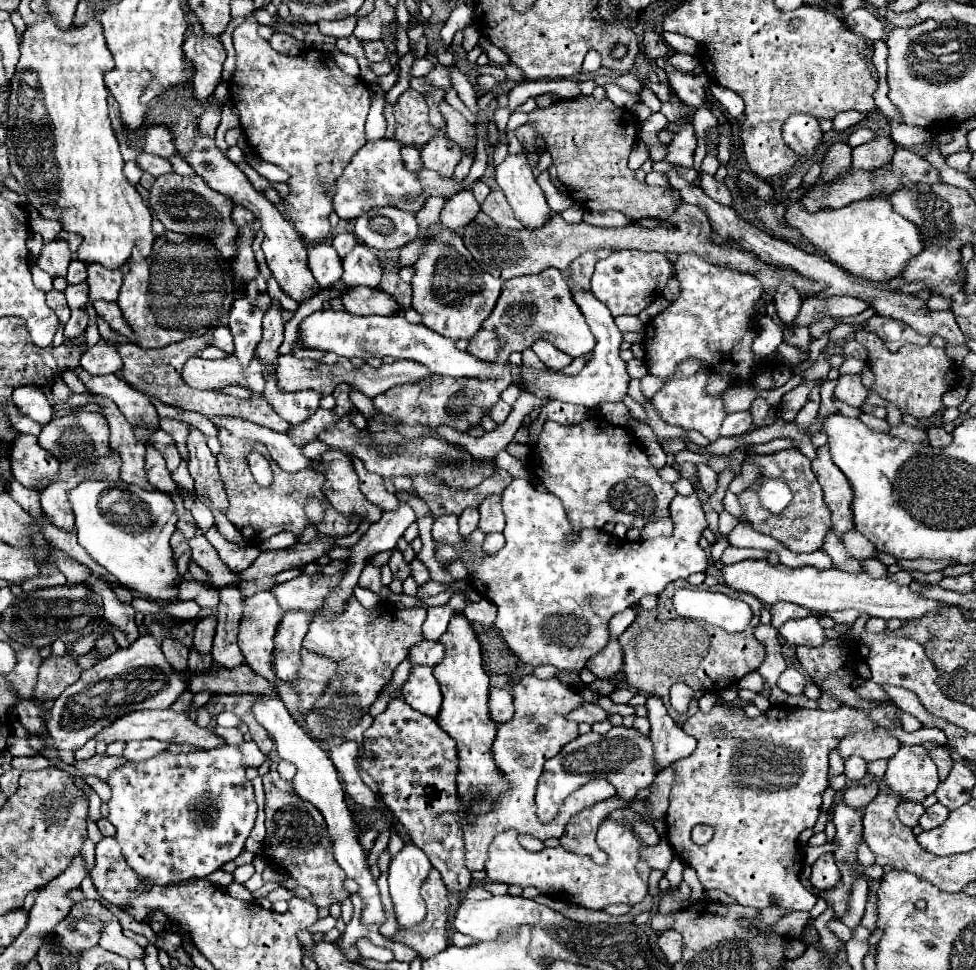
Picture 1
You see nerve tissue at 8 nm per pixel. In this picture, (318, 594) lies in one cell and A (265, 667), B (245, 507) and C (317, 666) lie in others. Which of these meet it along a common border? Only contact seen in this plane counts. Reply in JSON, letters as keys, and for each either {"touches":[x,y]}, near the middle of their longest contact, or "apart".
{"A":{"touches":[277,600]},"B":"apart","C":"apart"}

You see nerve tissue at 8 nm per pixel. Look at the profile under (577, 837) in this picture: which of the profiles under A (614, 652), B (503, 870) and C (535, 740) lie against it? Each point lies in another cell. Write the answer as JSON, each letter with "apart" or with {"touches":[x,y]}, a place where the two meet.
{"A":"apart","B":{"touches":[597,847]},"C":{"touches":[583,810]}}

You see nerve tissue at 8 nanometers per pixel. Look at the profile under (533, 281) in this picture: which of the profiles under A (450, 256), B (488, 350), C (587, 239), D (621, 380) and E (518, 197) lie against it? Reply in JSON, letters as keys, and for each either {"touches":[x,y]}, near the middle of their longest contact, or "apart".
{"A":{"touches":[495,304]},"B":{"touches":[497,339]},"C":{"touches":[535,273]},"D":{"touches":[581,311]},"E":"apart"}

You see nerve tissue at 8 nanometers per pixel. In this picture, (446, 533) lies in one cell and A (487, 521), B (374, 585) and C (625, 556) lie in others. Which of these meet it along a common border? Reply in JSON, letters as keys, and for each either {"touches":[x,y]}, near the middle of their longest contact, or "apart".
{"A":"apart","B":"apart","C":{"touches":[448,543]}}

